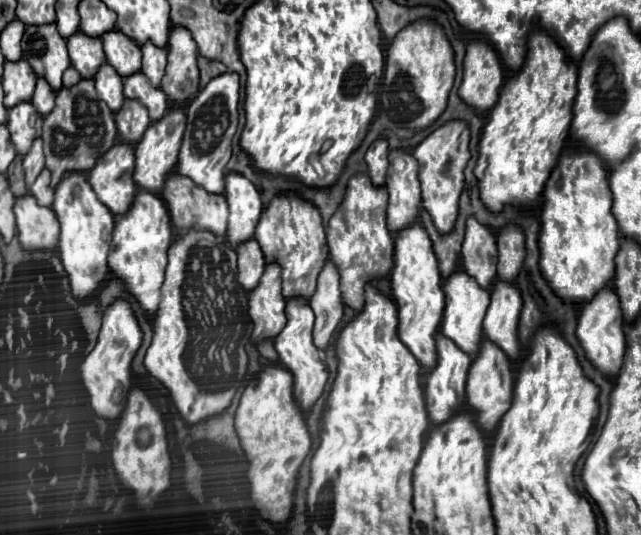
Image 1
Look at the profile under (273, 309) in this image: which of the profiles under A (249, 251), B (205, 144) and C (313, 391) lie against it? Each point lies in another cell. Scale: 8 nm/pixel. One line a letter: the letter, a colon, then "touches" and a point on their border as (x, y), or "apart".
A: touches (259, 278)
B: apart
C: touches (285, 322)

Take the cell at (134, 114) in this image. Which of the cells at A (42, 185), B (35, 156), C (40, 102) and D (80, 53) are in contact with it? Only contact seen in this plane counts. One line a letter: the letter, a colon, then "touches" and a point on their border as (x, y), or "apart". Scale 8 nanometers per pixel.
A: apart
B: apart
C: apart
D: apart

